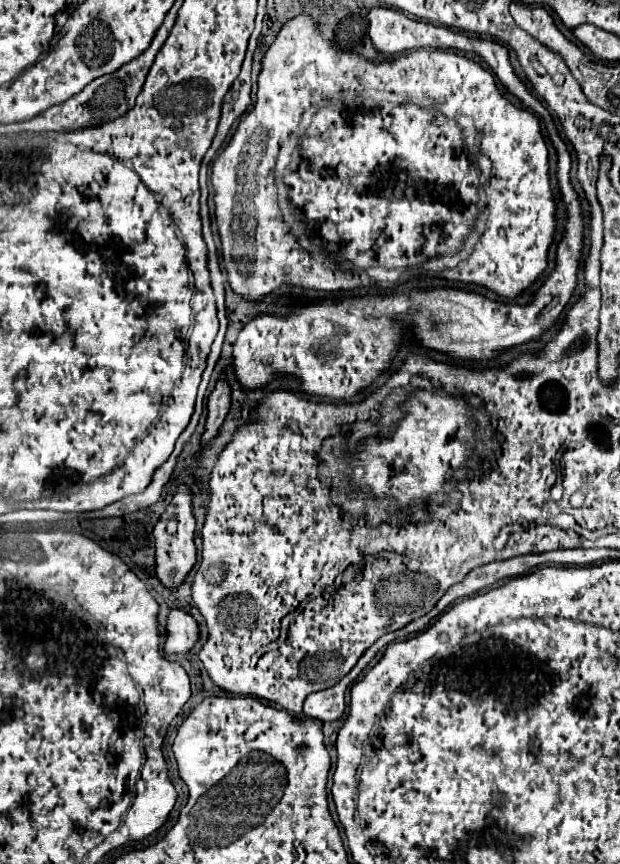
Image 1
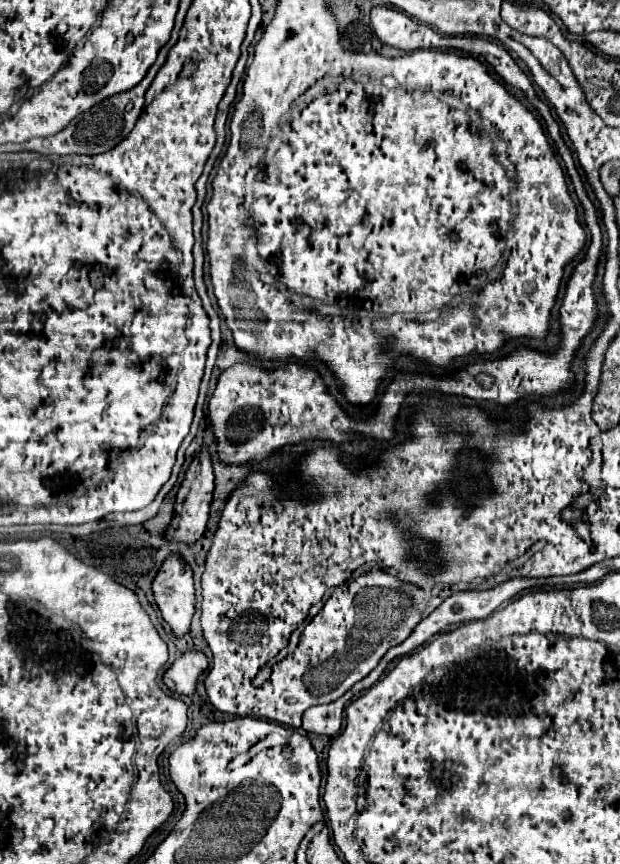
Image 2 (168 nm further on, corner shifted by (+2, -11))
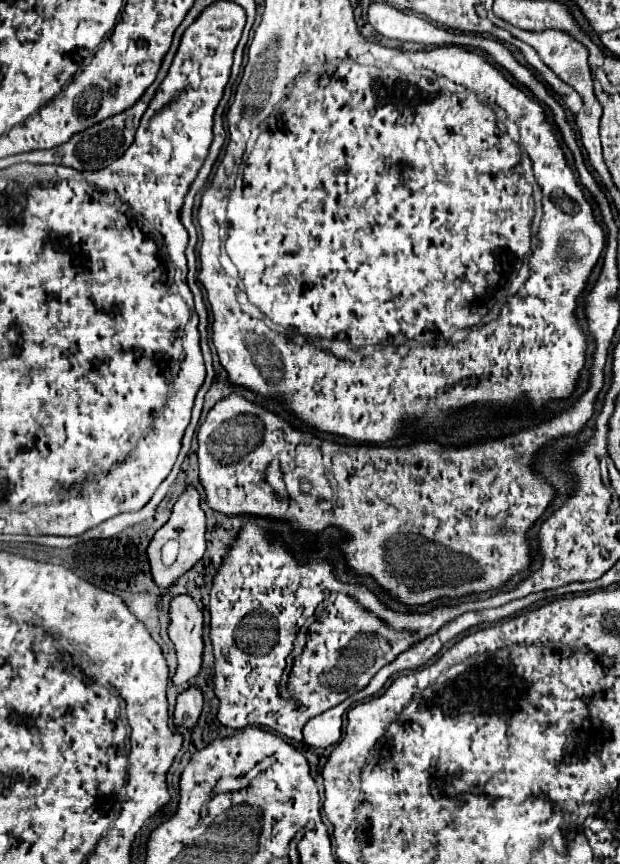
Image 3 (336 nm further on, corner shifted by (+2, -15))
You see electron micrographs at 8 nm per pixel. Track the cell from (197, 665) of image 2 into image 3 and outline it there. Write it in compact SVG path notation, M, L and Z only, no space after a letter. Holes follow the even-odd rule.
M192 686L190 690L186 690L178 696L176 710L174 710L174 726L192 730L198 722L200 712L202 712L202 692L200 692L200 688Z

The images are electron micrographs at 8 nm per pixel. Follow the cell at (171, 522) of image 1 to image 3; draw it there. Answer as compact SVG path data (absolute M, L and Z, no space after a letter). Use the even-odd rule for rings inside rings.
M176 596L170 606L170 628L168 636L176 646L178 668L172 678L174 686L182 686L198 676L202 668L202 628L204 618L200 608L190 596Z

